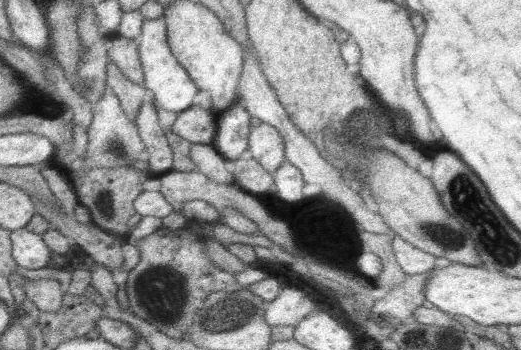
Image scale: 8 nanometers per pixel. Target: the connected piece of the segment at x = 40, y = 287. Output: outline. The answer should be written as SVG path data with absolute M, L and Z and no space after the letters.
M31 279L25 285L27 299L37 307L39 313L55 313L61 307L65 289L57 281L45 281L45 279Z

